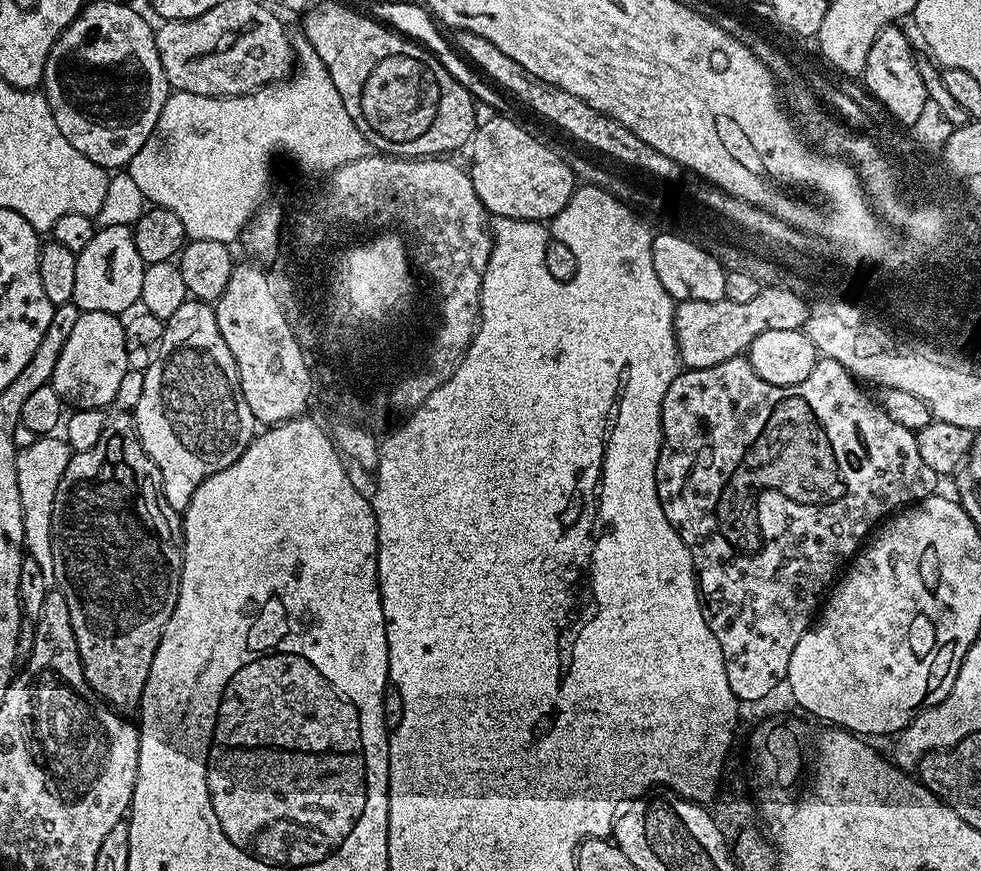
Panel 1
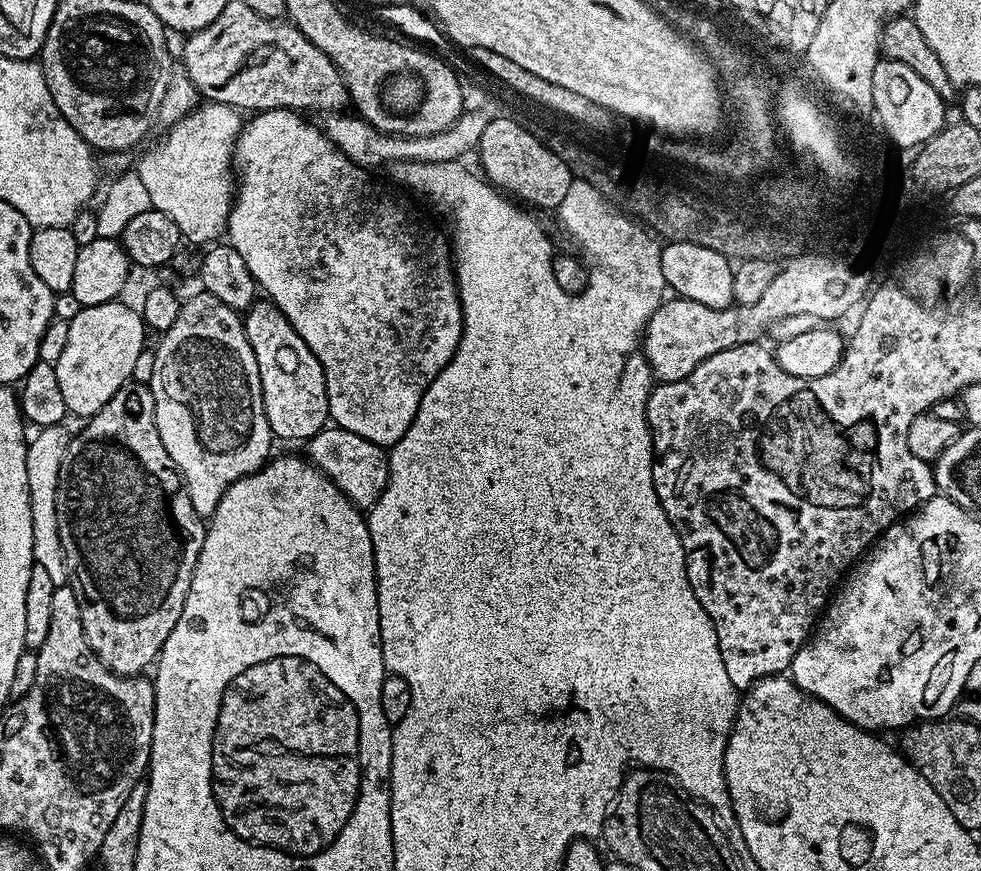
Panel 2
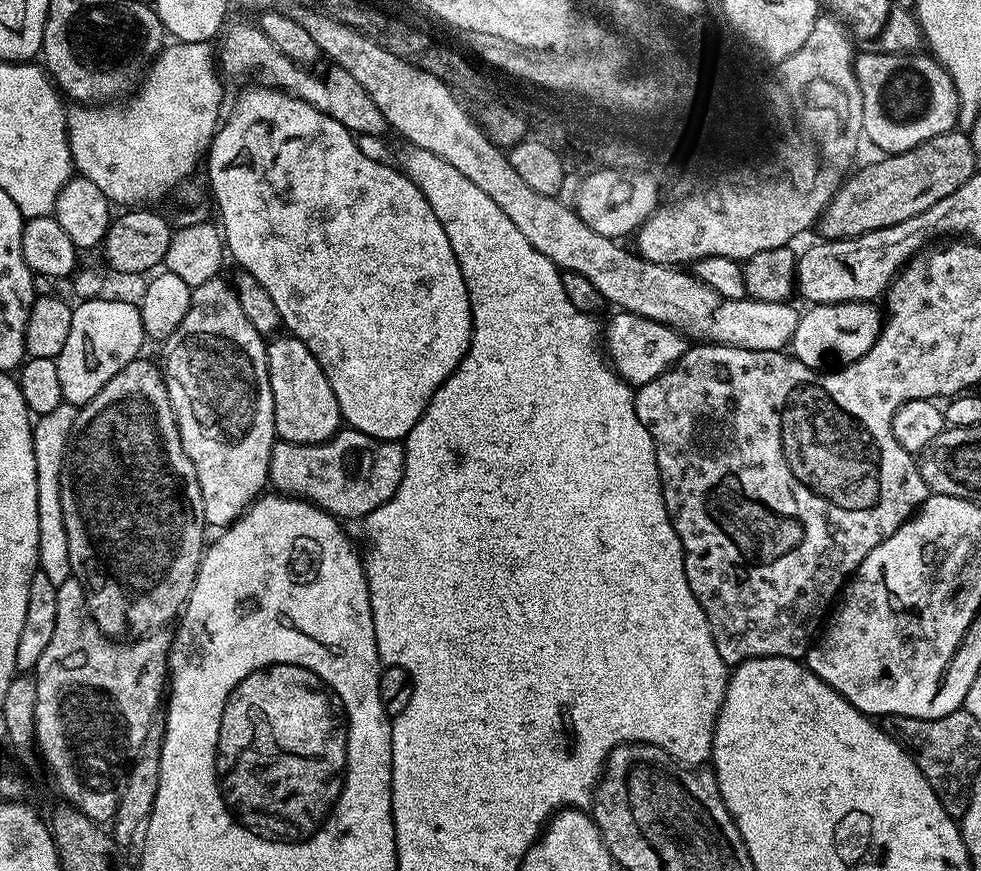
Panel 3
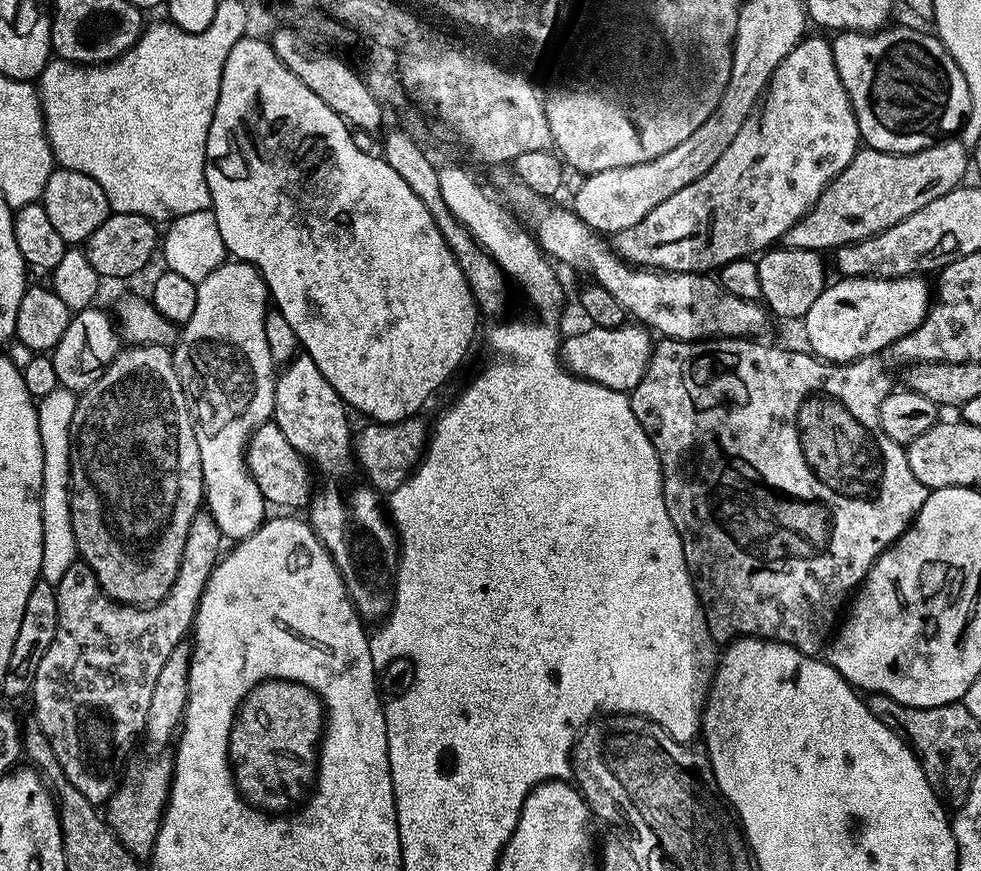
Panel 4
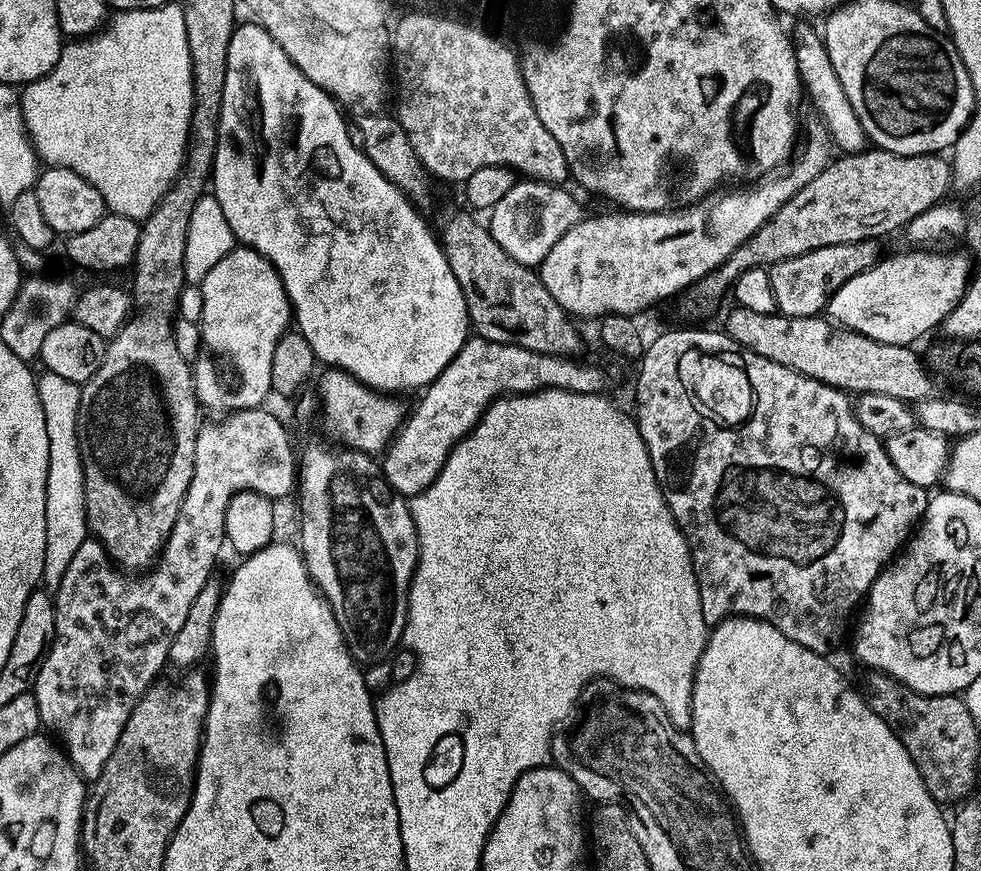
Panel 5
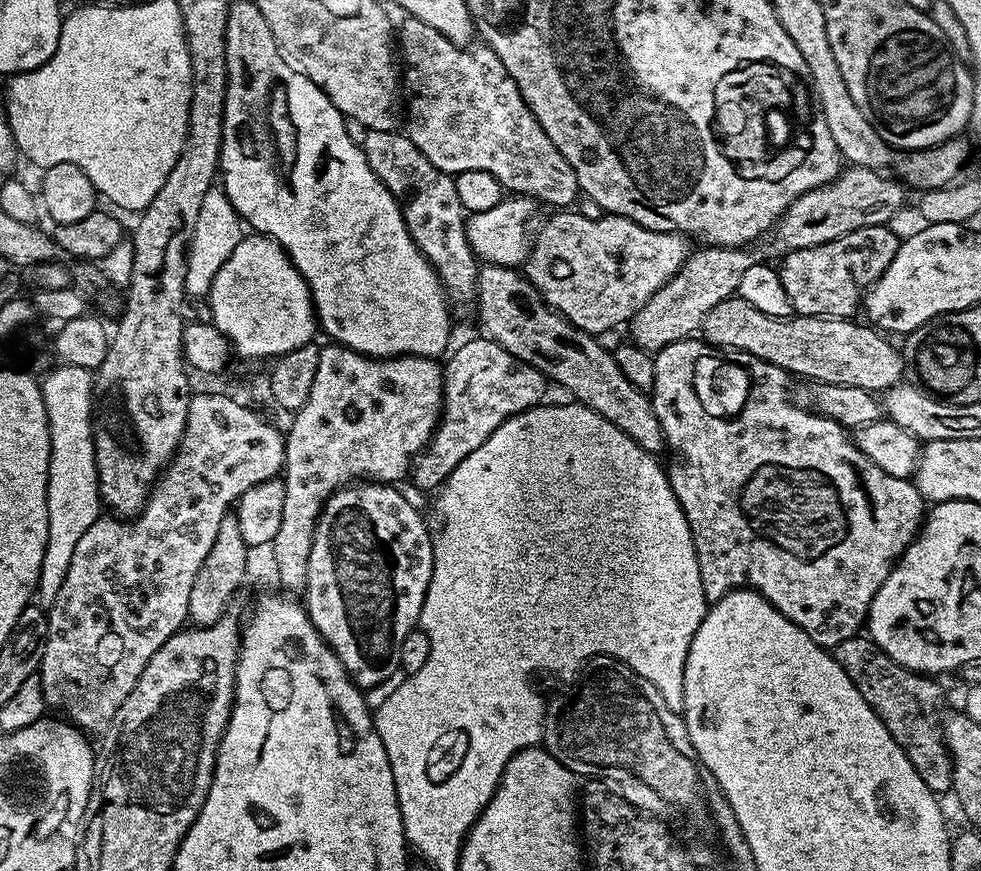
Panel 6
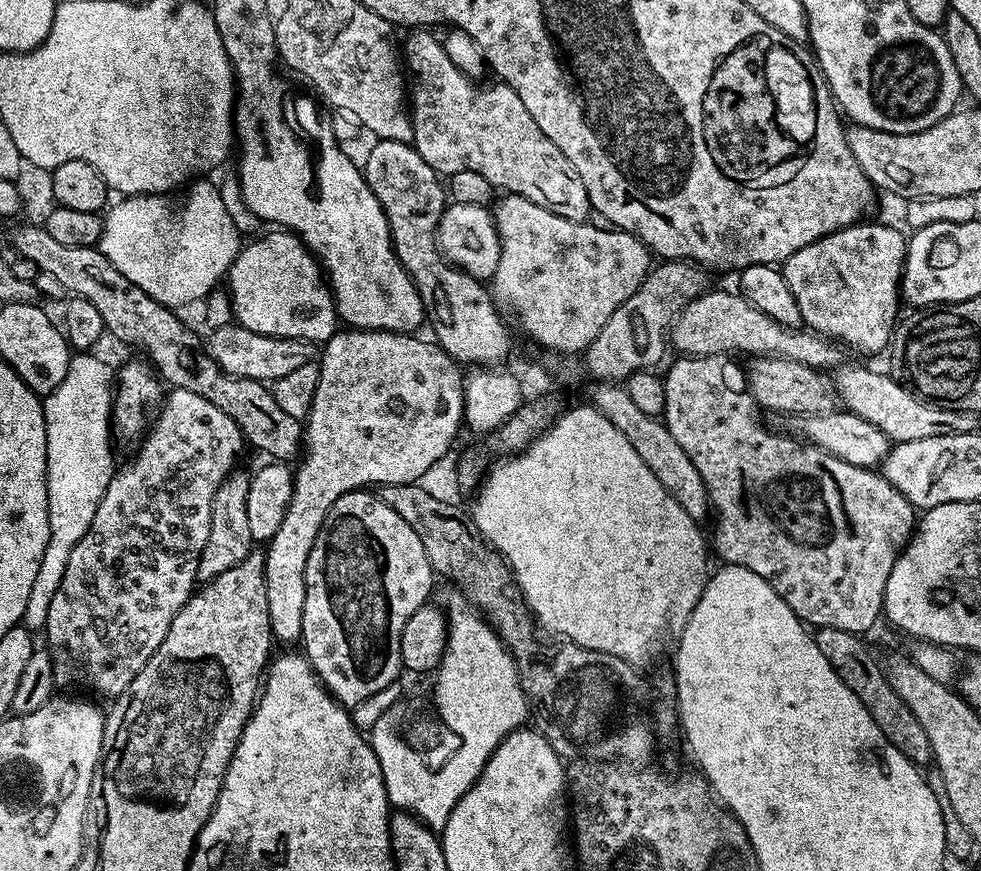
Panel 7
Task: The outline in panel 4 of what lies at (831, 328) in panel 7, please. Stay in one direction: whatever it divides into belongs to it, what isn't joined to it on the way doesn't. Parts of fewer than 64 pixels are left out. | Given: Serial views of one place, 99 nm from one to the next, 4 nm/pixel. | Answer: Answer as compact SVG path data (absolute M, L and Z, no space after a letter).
M773 246L756 260L758 282L762 285L760 300L773 317L781 316L784 320L799 321L814 306L818 294L826 286L824 280L825 257L814 250L798 250Z

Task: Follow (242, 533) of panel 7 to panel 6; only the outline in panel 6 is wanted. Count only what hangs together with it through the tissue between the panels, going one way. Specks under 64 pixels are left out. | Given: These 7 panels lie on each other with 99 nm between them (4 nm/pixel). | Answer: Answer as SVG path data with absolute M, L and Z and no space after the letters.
M234 514L224 516L222 526L218 526L218 535L214 538L214 546L210 546L210 554L206 554L206 562L202 562L198 575L194 577L194 587L190 590L188 620L195 627L208 628L229 611L228 603L248 572L248 555L250 549L242 538L242 530L238 530L238 518Z

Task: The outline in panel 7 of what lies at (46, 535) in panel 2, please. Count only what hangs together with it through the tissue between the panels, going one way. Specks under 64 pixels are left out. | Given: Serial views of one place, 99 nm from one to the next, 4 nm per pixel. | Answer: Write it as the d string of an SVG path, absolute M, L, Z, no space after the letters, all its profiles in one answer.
M100 388L100 400L52 400L48 396L43 397L50 542L46 542L42 566L38 566L38 575L34 577L30 602L26 602L22 624L29 630L43 629L46 614L50 614L50 602L54 602L62 574L66 574L70 550L74 550L74 546L82 542L82 534L90 530L94 510L98 510L98 502L102 502L102 494L106 494L106 486L110 486L114 471L112 428L104 428L104 416L88 416L88 412L104 412L104 404L112 404L113 395L114 388Z

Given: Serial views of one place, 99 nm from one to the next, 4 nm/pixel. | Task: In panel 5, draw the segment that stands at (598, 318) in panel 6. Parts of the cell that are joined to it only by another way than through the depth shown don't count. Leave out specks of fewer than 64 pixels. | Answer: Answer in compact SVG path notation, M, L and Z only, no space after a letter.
M823 131L812 132L808 136L808 145L804 149L799 149L798 155L787 165L788 172L781 171L779 174L769 174L763 178L757 179L755 182L744 186L736 186L733 192L724 192L728 190L720 190L711 198L701 198L694 204L689 204L686 208L677 208L675 212L630 212L625 211L624 216L592 216L577 220L574 226L570 226L558 238L558 242L554 242L554 246L546 254L546 258L539 264L538 271L540 280L546 286L546 290L550 290L550 294L554 294L554 302L558 302L558 306L562 306L564 311L573 318L579 316L593 316L599 318L601 316L609 316L610 314L622 314L623 316L635 317L636 312L644 312L651 304L656 304L659 300L664 300L667 296L672 296L675 292L683 293L690 288L696 281L712 272L713 269L720 264L724 264L726 258L730 258L730 254L734 254L734 250L738 250L738 246L742 246L742 242L746 242L746 238L750 238L764 225L770 217L778 214L778 210L782 210L782 206L786 202L790 202L790 198L794 198L794 194L798 194L798 190L802 190L802 186L806 186L806 182L810 182L810 178L818 178L818 174L822 174L822 170L830 163L830 155L828 156L828 148L830 149L830 140Z

